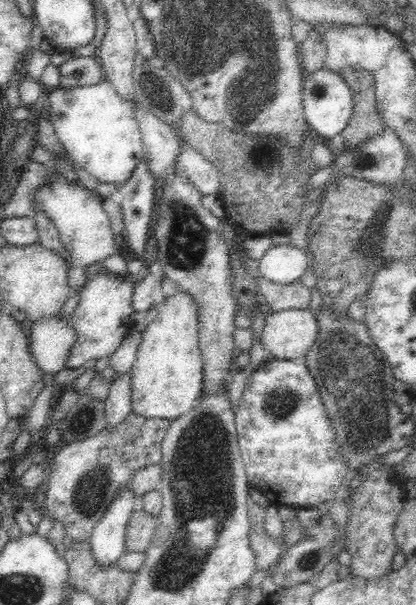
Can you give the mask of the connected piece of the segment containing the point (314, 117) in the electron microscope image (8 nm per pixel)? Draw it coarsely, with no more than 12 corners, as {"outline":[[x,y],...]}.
{"outline":[[323,67],[302,83],[306,122],[321,139],[353,113],[344,78]]}

